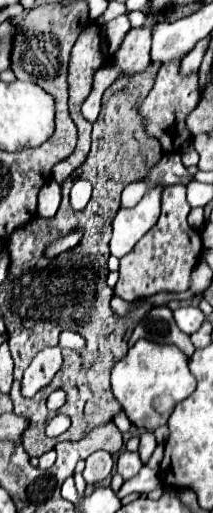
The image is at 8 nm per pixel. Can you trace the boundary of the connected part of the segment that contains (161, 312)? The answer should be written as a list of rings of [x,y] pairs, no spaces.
[[[153,307],[145,315],[145,319],[135,327],[135,331],[129,339],[129,345],[133,345],[137,339],[177,345],[187,357],[191,357],[195,351],[193,343],[189,341],[189,335],[181,333],[181,329],[175,325],[173,313],[167,307]]]

